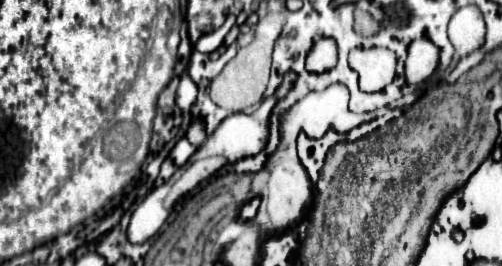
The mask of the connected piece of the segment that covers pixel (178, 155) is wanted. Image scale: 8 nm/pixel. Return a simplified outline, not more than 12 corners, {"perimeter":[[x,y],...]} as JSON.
{"perimeter":[[183,137],[170,156],[174,164],[185,164],[199,146]]}

